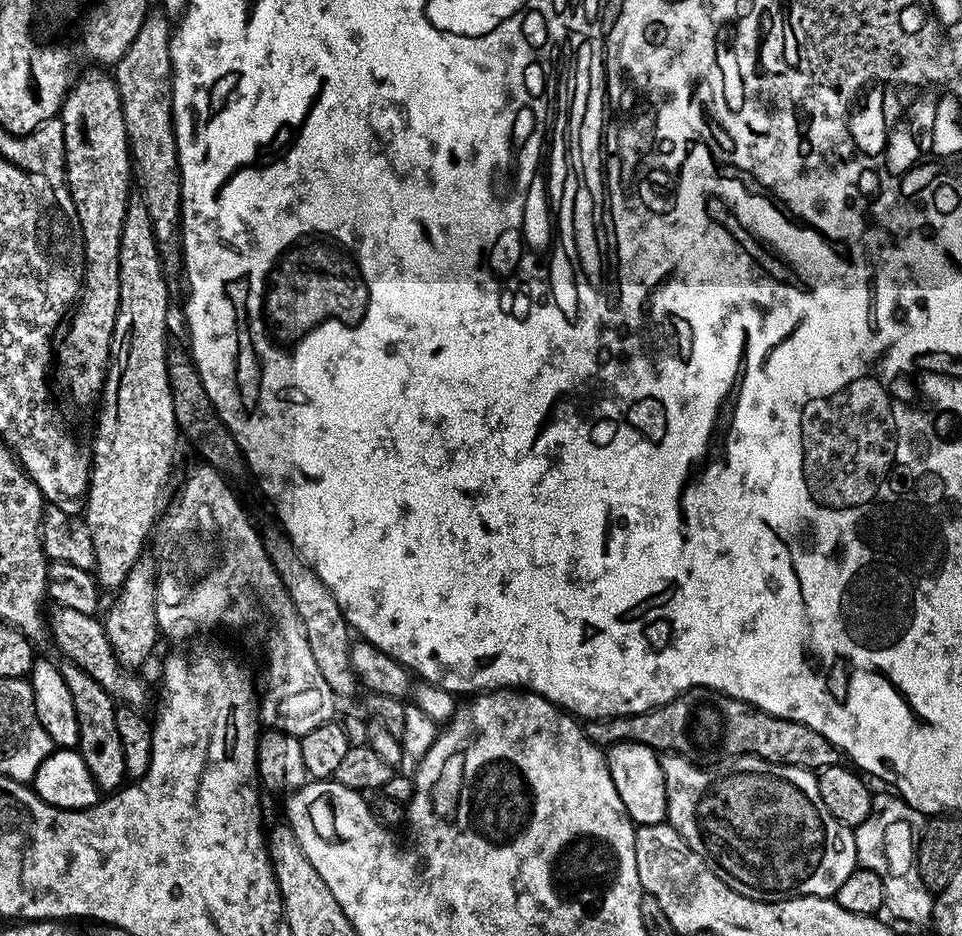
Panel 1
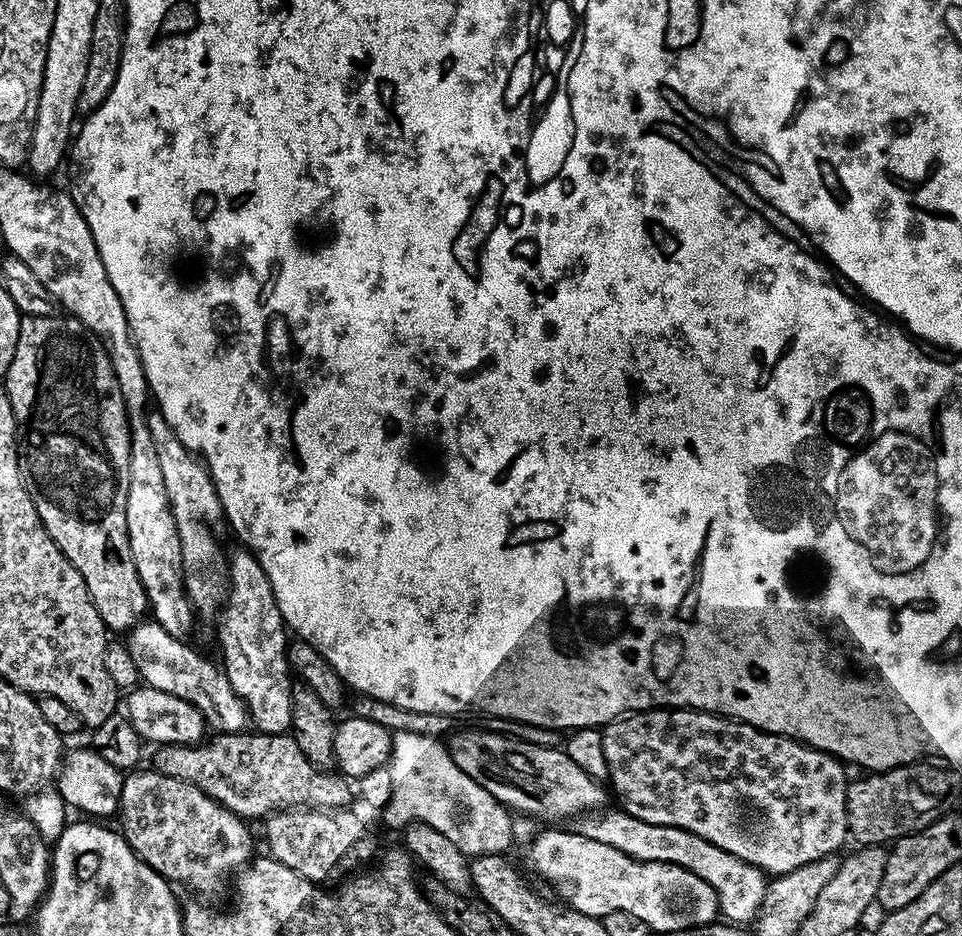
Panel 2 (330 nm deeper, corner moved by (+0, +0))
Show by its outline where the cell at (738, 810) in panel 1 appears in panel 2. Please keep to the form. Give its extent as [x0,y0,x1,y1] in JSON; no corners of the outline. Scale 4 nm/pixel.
[602,708,849,877]

